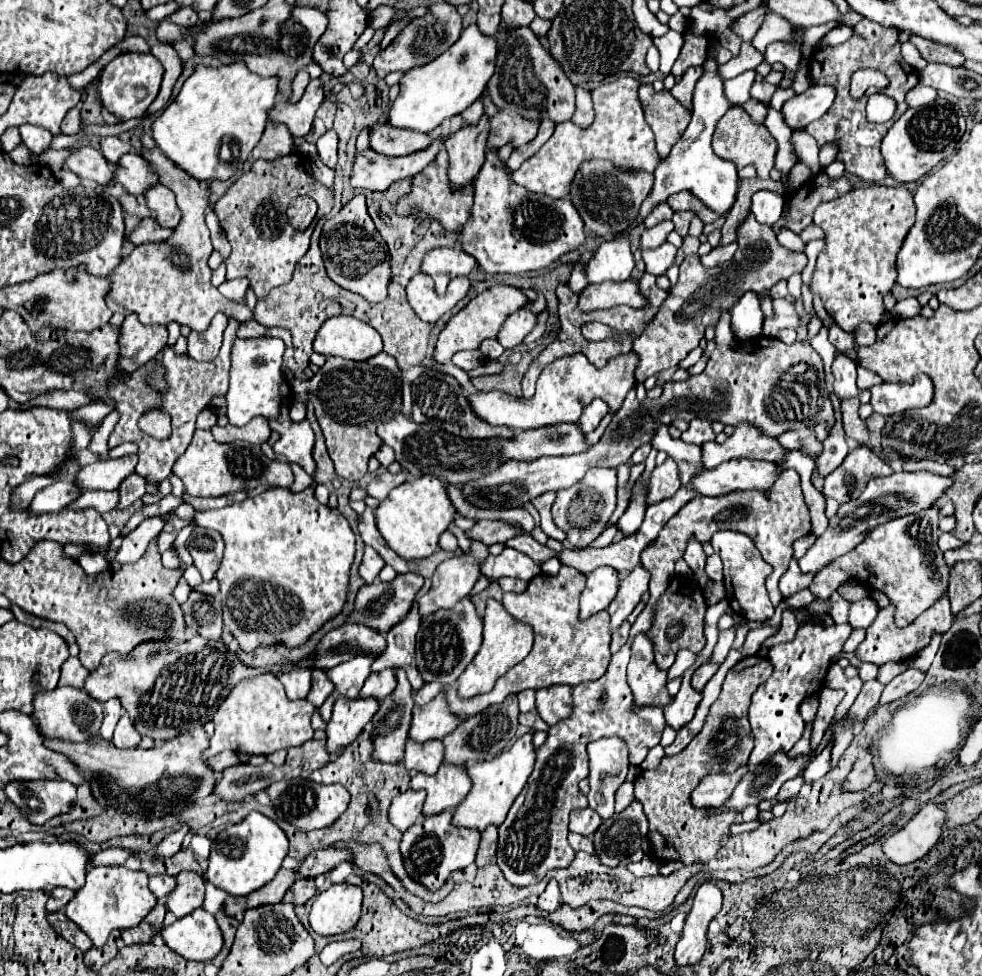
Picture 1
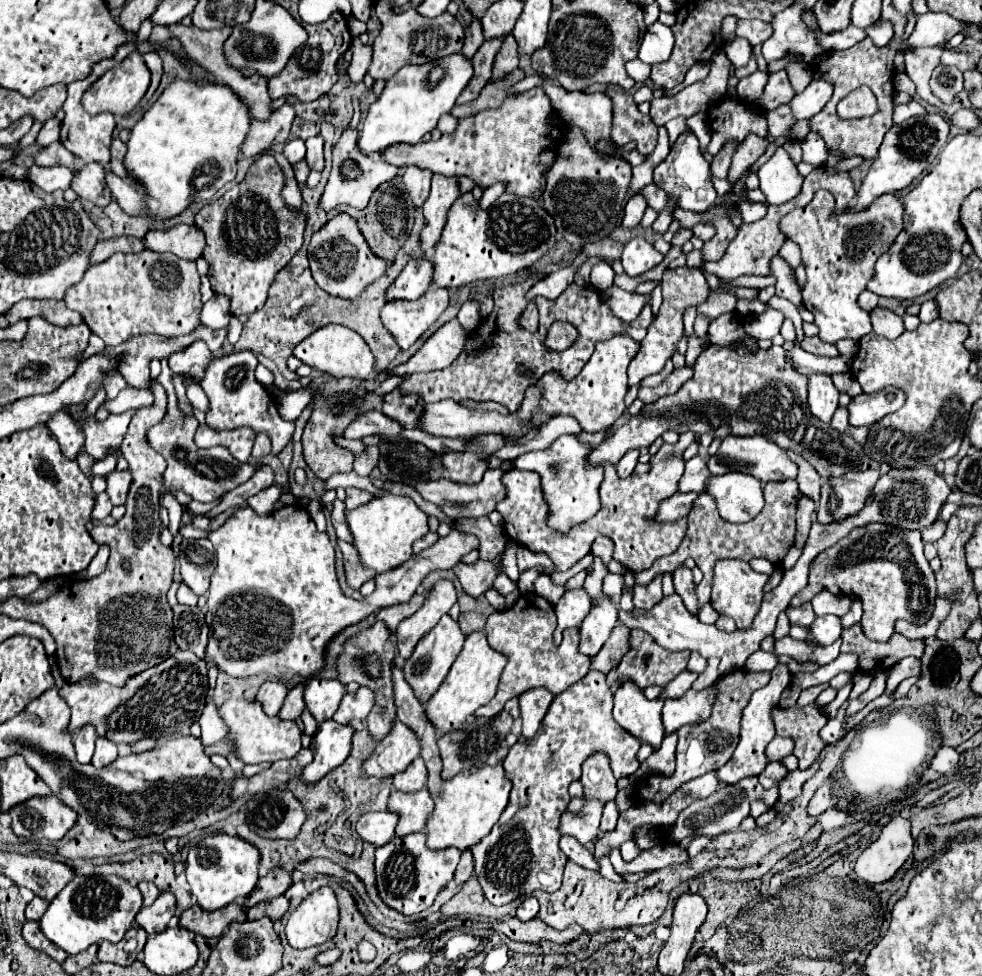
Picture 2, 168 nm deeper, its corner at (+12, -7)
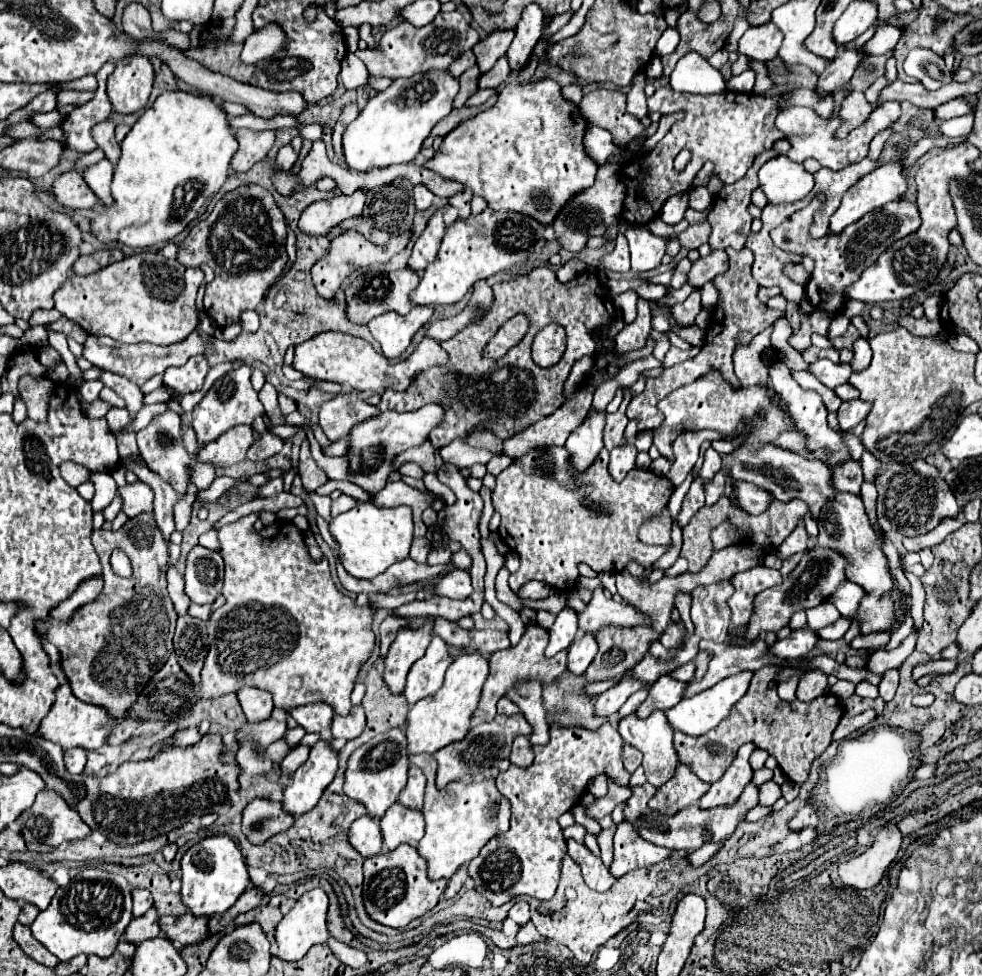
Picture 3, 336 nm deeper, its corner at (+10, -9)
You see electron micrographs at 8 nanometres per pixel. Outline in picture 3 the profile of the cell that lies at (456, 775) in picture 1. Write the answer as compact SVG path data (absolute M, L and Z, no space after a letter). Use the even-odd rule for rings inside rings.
M394 802L380 818L380 828L384 846L388 850L394 850L404 842L416 846L424 834L424 814L420 810L410 810L400 802Z

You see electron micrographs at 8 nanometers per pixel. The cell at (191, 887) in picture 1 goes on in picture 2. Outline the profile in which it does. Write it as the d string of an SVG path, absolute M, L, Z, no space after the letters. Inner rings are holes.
M162 892L152 906L146 906L136 914L136 926L144 928L146 934L158 934L166 930L166 924L174 916L174 912L176 898L170 892Z

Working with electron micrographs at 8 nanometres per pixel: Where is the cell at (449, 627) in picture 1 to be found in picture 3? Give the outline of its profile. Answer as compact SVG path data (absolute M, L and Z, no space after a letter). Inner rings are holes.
M434 634L426 654L414 662L408 674L408 682L404 688L404 696L408 704L416 704L418 700L432 696L444 682L444 674L448 666L454 662L454 656L448 652L448 642Z

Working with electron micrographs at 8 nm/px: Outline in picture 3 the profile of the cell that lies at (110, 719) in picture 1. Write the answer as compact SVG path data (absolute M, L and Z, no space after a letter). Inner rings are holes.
M76 746L76 748L70 748L64 752L64 760L66 760L66 768L72 772L72 774L80 774L86 766L86 750Z

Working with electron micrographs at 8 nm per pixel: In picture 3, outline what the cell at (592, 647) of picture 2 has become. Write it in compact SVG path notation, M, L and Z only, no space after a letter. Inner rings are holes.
M582 632L568 648L568 670L572 674L584 674L596 654L598 654L596 636L592 632Z

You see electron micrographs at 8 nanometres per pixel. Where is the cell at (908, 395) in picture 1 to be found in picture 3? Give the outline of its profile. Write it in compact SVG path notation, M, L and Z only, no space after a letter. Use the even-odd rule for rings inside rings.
M848 400L848 402L842 402L842 406L838 408L838 422L840 422L840 428L842 430L852 430L858 422L866 420L868 412L872 410L872 404L870 402L864 402L864 400Z

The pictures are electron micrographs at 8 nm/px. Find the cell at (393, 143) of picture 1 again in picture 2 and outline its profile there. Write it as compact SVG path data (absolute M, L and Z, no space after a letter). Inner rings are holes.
M538 86L538 88L532 88L532 90L522 92L518 96L508 96L508 100L504 100L504 106L500 106L500 108L478 112L476 116L466 116L466 118L458 120L456 130L452 134L442 134L442 138L436 142L430 140L430 142L420 142L414 146L394 144L392 148L384 150L380 154L380 158L396 168L418 166L418 168L430 170L434 174L468 176L480 188L488 188L496 182L502 182L504 192L538 200L542 194L542 178L550 170L550 166L540 162L540 154L546 150L558 150L558 146L562 144L562 140L566 136L566 130L568 130L568 124L554 112L552 102L548 100L546 92Z

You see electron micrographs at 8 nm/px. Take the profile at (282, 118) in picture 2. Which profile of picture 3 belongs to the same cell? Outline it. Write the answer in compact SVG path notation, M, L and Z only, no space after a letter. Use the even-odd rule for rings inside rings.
M242 128L242 130L236 132L236 138L238 138L240 146L238 146L238 152L232 158L232 170L246 172L256 162L266 158L266 154L270 152L272 144L276 142L276 130L254 132L254 130Z

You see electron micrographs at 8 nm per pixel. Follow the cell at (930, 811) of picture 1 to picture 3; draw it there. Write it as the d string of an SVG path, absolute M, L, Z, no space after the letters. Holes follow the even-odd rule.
M886 824L878 832L872 848L868 848L860 856L846 860L838 866L840 880L846 886L856 888L856 890L878 886L880 880L884 878L888 866L896 860L900 844L902 844L902 834L900 834L898 826Z

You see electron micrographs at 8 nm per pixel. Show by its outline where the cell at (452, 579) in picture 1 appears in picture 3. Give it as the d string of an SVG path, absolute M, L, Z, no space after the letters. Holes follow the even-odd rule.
M426 616L424 624L420 628L400 628L394 644L390 646L390 654L384 660L384 682L388 688L398 694L404 690L406 676L410 666L422 658L426 648L432 642L432 630L434 630L434 616Z

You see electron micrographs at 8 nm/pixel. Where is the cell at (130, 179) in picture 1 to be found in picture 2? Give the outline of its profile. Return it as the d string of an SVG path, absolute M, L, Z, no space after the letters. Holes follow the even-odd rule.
M84 164L80 172L74 172L70 188L82 198L90 200L96 206L106 206L110 202L110 192L106 186L106 170L102 164Z

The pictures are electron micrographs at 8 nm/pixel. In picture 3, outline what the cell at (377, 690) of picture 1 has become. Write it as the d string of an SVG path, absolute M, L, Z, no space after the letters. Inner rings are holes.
M362 704L352 706L352 710L350 710L348 716L334 714L334 720L332 720L332 738L352 740L352 738L356 738L358 734L362 734L364 726L366 726L364 706L362 706Z

